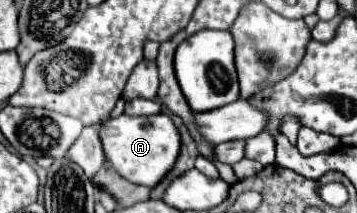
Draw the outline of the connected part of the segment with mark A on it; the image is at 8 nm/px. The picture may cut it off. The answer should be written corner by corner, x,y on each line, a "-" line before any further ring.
122,114
120,118
106,120
100,132
106,160
114,166
114,170
134,182
154,188
176,164
180,154
180,132
174,126
172,118
168,114
154,114
154,116
128,116

